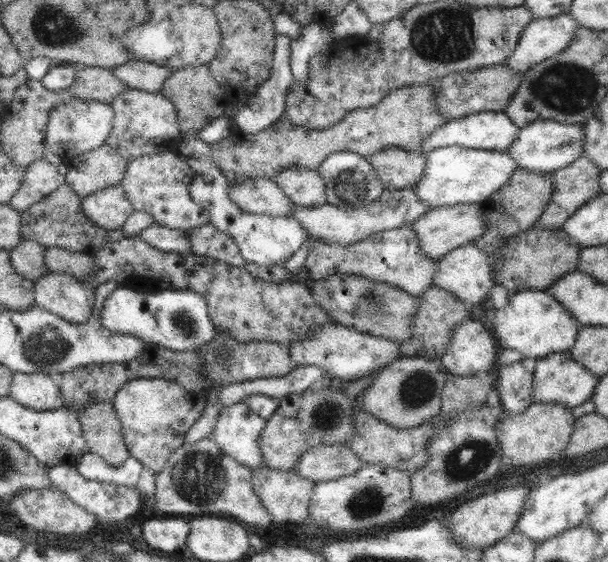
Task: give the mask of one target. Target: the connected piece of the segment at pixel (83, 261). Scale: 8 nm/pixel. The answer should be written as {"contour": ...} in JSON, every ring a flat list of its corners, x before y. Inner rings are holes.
{"contour":[[56,246,46,248,45,264,50,272,67,273,80,281,91,279,95,266,91,256]]}

